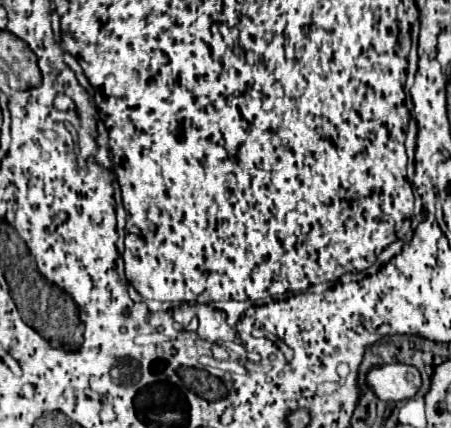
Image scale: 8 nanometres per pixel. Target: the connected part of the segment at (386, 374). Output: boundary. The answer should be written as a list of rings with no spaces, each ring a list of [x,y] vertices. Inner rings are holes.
[[[389,364],[373,368],[367,376],[367,382],[381,400],[409,400],[421,388],[421,374],[415,366]]]

